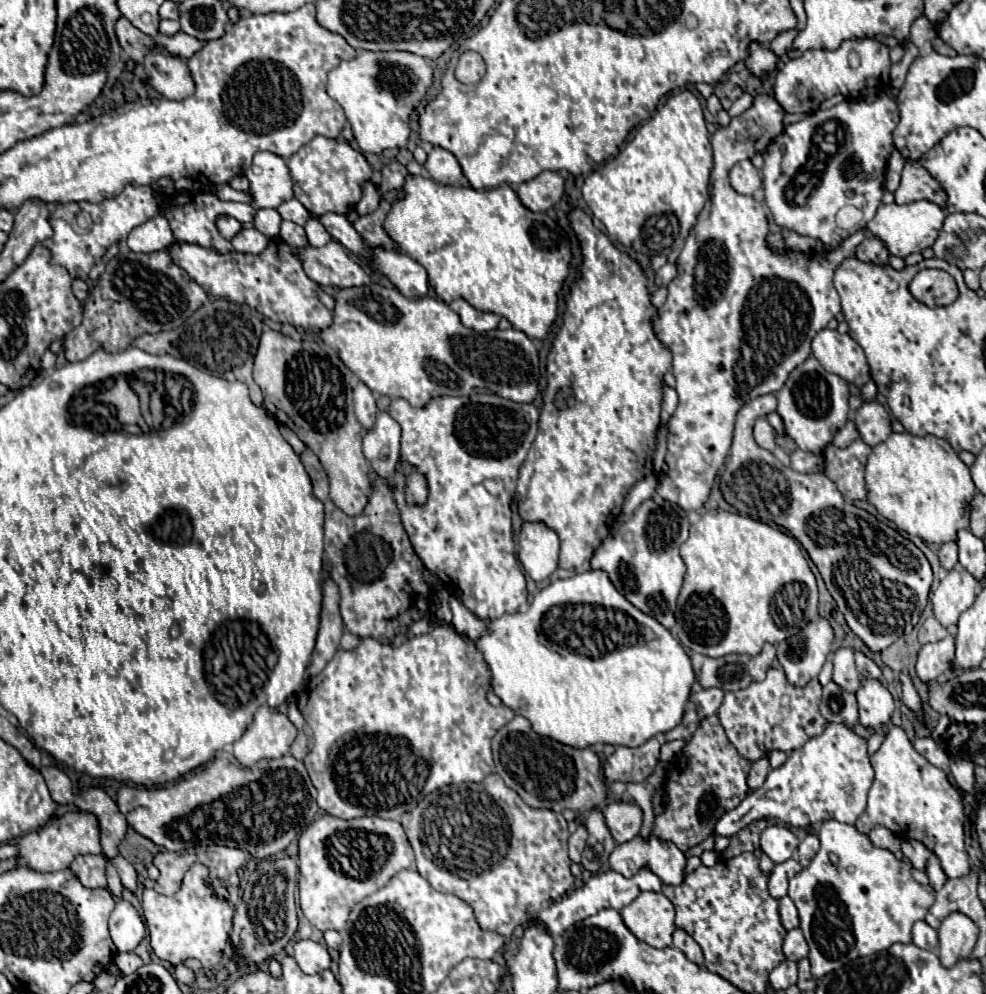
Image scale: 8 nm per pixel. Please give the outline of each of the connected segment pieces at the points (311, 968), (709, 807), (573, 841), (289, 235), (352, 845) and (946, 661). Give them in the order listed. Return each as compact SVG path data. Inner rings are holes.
M309 939L295 943L293 957L299 963L301 971L307 975L315 975L315 973L321 973L323 969L331 967L331 957L327 953L327 947L319 945L315 941L309 941Z
M711 715L711 717L703 719L703 723L695 731L695 735L687 743L687 747L681 751L681 757L677 759L675 767L671 763L671 767L667 769L665 793L667 793L669 803L665 807L665 813L655 817L653 833L659 839L673 841L683 851L687 851L689 847L701 843L705 837L709 837L713 833L713 827L715 827L717 819L729 809L729 805L731 805L729 799L735 797L735 795L737 797L747 797L747 793L749 793L749 789L747 789L747 769L751 769L751 761L747 761L745 757L739 757L737 749L731 745L731 741L727 741L727 733L723 733L723 725L719 725L717 715Z
M583 825L577 827L577 831L569 837L569 857L575 863L581 863L581 853L587 843L587 829Z
M283 220L279 237L283 239L283 242L292 247L305 247L308 245L306 233L302 226L293 223L292 221Z
M329 813L315 819L299 837L299 903L303 915L321 931L343 931L351 909L369 897L371 893L379 891L395 873L403 869L411 869L415 863L413 849L403 833L399 821L389 821L381 817L359 817L359 819L339 819L331 817Z
M951 635L945 637L943 641L927 643L921 647L917 655L915 673L923 683L935 681L945 673L945 669L951 667L953 657L955 657L955 639Z

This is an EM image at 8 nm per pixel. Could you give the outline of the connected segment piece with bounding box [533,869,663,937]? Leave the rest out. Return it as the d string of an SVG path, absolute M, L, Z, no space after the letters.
M641 869L637 875L633 875L631 879L623 877L621 873L615 873L615 871L601 871L597 875L593 875L581 889L577 889L575 893L571 895L565 895L561 901L555 901L551 907L539 911L533 919L539 921L547 933L551 933L551 937L559 937L559 933L565 933L571 925L595 915L597 911L601 909L623 909L625 905L629 905L641 891L661 891L661 881L655 873L651 873L649 869Z

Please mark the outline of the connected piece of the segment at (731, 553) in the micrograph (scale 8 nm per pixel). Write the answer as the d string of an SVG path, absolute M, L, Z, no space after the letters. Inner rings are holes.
M723 509L707 511L699 523L691 525L689 539L681 545L681 559L687 565L687 573L677 599L677 625L671 629L671 633L681 641L681 645L693 649L695 653L707 657L723 657L729 653L759 655L765 643L777 645L779 641L783 641L783 631L775 625L769 607L773 595L791 581L803 581L811 593L811 605L819 605L817 581L809 569L807 559L801 553L799 543L781 529L765 525L751 517Z

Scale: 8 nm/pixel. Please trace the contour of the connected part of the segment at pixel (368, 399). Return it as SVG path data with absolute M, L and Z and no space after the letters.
M359 383L355 387L355 397L353 397L353 403L355 403L355 415L357 415L357 421L363 425L363 429L371 429L371 425L375 425L375 417L377 417L377 405L375 405L375 397L371 393L371 389L363 383Z

